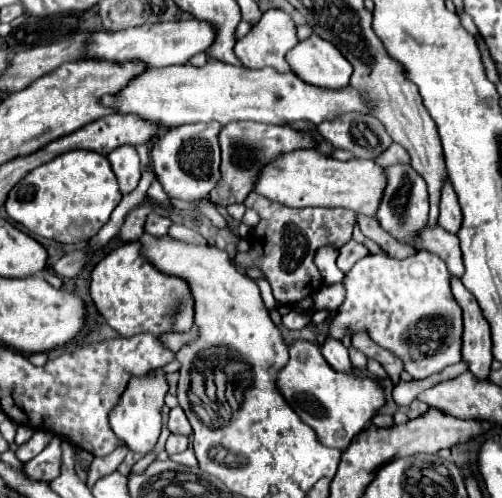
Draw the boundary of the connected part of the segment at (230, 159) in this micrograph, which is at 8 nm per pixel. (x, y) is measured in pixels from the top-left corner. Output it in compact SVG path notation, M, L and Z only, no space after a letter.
M231 122L231 124L223 126L223 130L219 134L219 144L221 144L221 152L223 152L221 180L219 180L219 186L215 186L215 190L211 190L209 200L213 204L221 204L221 206L243 202L247 198L247 194L253 190L253 182L255 182L259 170L267 162L271 162L275 156L279 156L283 152L315 146L315 142L309 136L299 134L299 132L291 130L289 126L271 126L271 124L259 124L259 122Z

